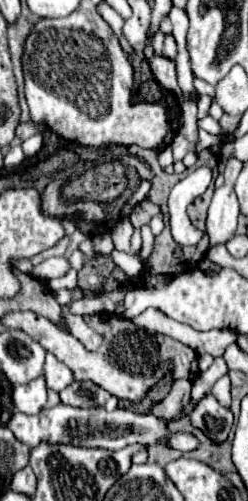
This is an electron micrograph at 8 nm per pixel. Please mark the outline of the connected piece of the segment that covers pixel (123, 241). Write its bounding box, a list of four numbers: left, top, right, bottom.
[111,219,133,251]

